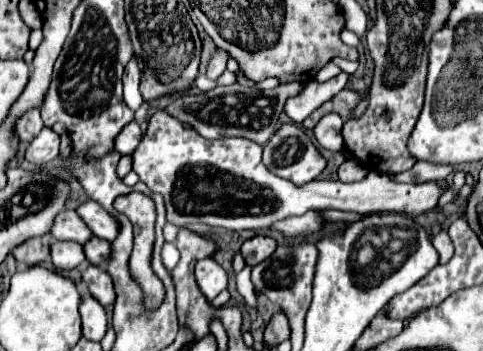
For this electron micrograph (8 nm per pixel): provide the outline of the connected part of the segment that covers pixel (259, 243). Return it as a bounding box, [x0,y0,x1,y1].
[240,235,276,267]

